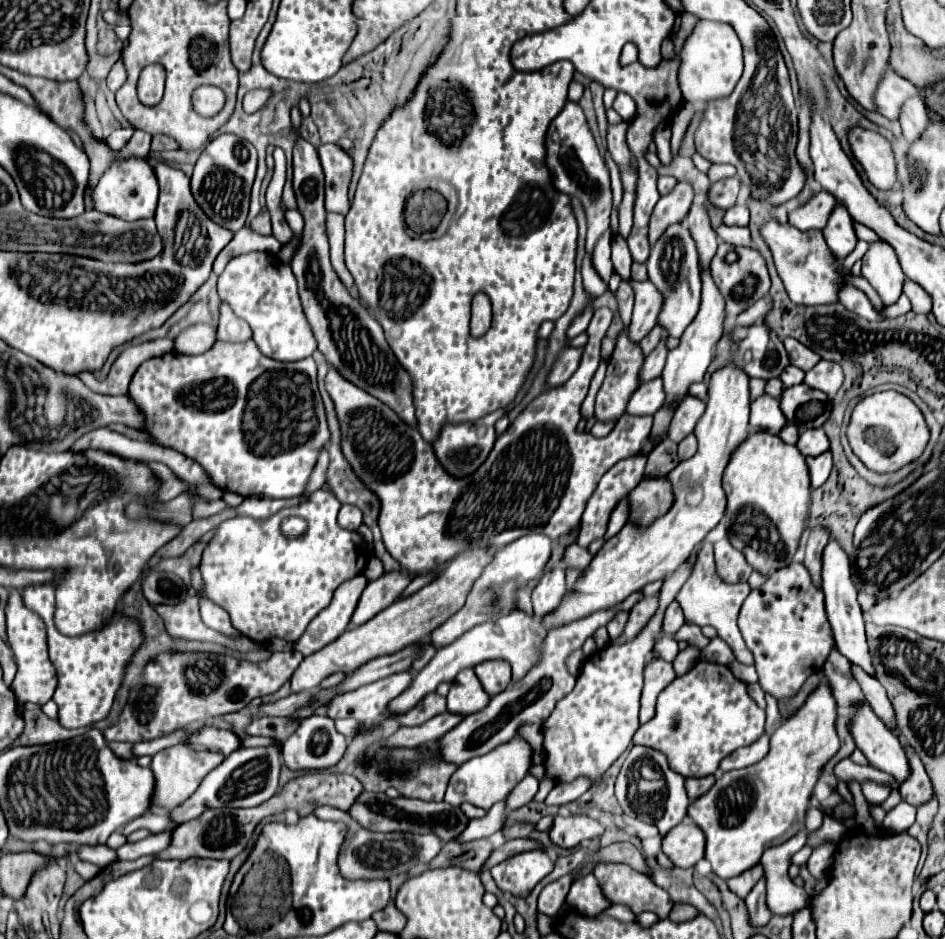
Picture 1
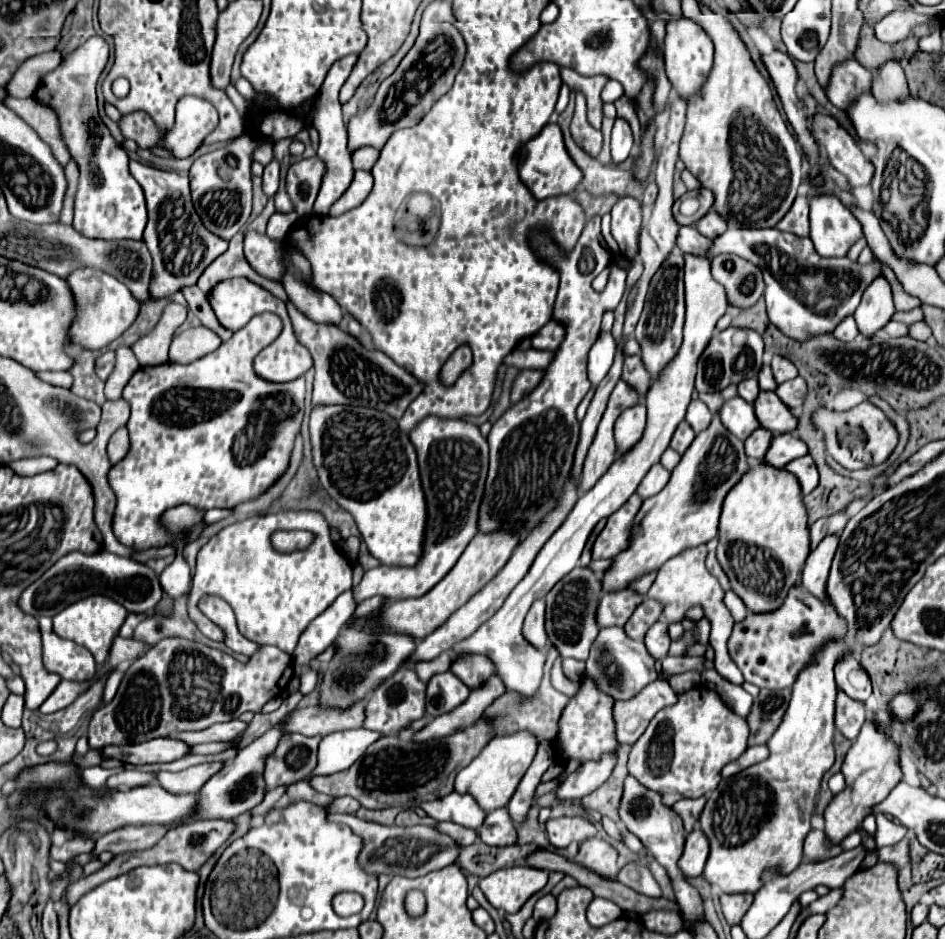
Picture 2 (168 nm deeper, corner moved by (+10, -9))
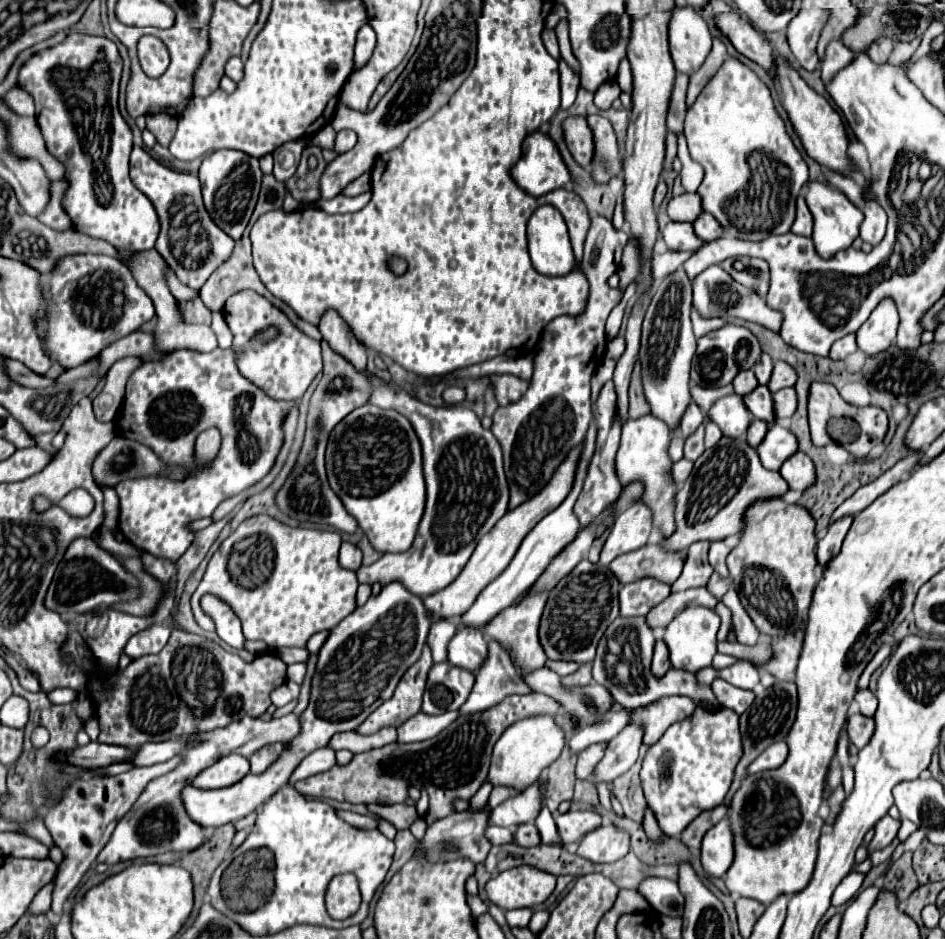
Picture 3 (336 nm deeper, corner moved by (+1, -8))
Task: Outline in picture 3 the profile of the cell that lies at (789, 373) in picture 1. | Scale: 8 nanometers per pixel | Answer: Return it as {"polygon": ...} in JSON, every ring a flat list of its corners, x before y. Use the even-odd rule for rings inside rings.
{"polygon":[[763,354,761,360,755,364,753,372,755,372,759,384,767,384,769,378,771,378,771,372,773,372,773,362,771,362,771,358,769,358,767,354]]}

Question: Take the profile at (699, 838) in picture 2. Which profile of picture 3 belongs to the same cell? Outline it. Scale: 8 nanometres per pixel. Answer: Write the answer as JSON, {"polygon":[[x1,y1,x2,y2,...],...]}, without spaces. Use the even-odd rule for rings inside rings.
{"polygon":[[723,818,703,836,701,866,707,876,723,876,733,862,733,834]]}

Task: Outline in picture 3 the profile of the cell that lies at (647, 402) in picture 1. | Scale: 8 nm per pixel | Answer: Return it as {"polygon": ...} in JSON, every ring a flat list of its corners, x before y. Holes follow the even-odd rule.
{"polygon":[[649,414,649,416,641,416,637,420,629,418,623,424,621,446,619,446,619,452,615,458,615,468,617,468,617,474,619,474,619,480,623,486,629,484,631,480,641,480,645,484,643,502,651,508,653,524,659,528,659,532,663,536,669,536,675,530,673,496,677,492,677,486,669,480,669,468,671,468,671,460,667,456,669,440,671,440,671,430,657,416]]}

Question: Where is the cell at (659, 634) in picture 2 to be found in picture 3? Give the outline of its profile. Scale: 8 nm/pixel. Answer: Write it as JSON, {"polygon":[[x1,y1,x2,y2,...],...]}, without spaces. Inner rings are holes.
{"polygon":[[657,640,653,654,653,672,655,676,663,676,669,668,671,668,671,660,667,656,667,644,663,644,663,640]]}

